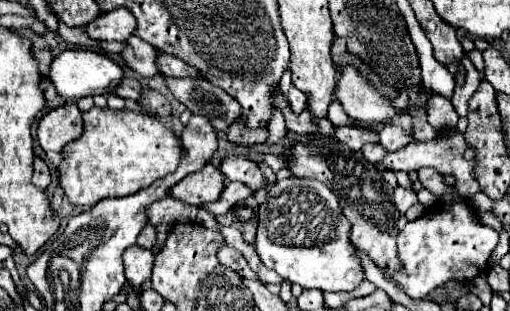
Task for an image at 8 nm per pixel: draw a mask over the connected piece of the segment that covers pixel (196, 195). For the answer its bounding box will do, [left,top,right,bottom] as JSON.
[170,163,226,207]

